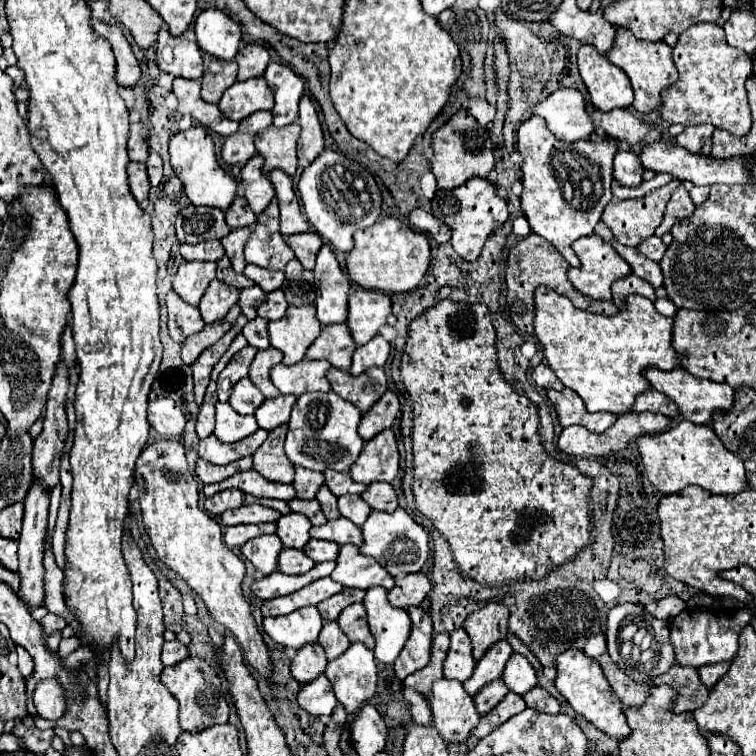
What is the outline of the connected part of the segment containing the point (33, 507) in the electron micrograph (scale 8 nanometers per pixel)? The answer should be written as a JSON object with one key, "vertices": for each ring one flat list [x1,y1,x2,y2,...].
{"vertices":[[34,482,24,500,24,528,22,528,22,536,18,540,18,560,20,560,18,596,30,608,38,608,44,600,44,588,42,588,44,586,44,566,42,566,44,542,42,540,44,540,44,534,48,528,48,506,50,506,50,494,44,494,44,490,40,490,40,484]]}

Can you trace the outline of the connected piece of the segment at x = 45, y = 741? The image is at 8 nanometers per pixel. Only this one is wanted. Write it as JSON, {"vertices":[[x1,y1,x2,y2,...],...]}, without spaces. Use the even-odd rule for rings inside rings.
{"vertices":[[16,724,10,734,22,738,26,748,30,748,32,752,46,752,50,748,50,738,54,736,54,730,38,730,36,726,26,728,24,724]]}

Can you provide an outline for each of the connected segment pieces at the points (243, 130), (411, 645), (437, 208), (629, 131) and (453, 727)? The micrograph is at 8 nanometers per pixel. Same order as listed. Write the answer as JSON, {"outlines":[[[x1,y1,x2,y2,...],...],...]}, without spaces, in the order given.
{"outlines":[[[254,112,248,118,240,122,240,128,228,136,222,144,222,162,224,164,244,164,252,154,256,154,254,148,254,136,258,130,264,130,272,124,270,112]],[[410,606,406,608,406,612,412,618,412,632,408,642,404,644,404,650,400,652,400,656,394,662,394,674,404,680,406,676,414,674,416,670,424,668,428,664,428,650,432,644,432,620,428,616,428,612,424,612,418,606]],[[470,178,464,186,458,186,454,190,436,190,436,196,430,204,432,214,450,228,452,232,450,244,454,252,464,260,476,260,482,252,486,238,510,216,506,200,496,194,494,184,488,182,486,178]],[[586,108,586,110,594,126,604,128,606,134,616,140,628,140,630,144,636,144,650,130,648,124,634,118,628,110,622,110,622,108,614,108,612,112,600,112,596,108]],[[446,678,434,682,428,704,432,710,432,726,446,742,464,742,478,724,480,716,462,682]]]}

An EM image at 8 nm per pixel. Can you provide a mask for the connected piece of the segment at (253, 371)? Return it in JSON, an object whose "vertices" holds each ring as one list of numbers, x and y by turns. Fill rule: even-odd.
{"vertices":[[268,348,264,352,258,352,250,364,250,380,252,384,266,396,266,398,276,398,280,392,272,386,270,382,270,368,282,362,282,352,276,348]]}

